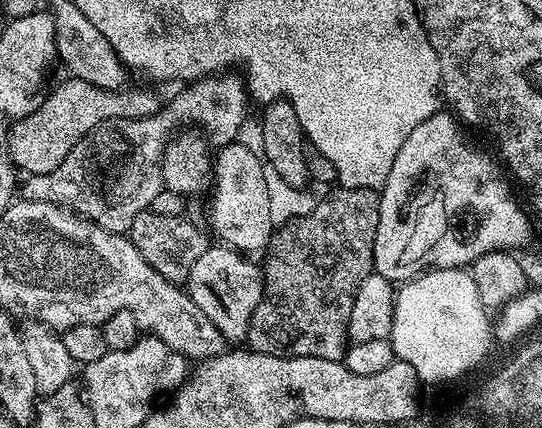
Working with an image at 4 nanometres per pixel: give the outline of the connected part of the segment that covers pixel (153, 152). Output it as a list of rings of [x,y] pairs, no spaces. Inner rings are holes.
[[[218,72],[208,78],[198,78],[178,90],[181,91],[178,92],[173,106],[166,105],[152,118],[109,118],[99,123],[91,132],[87,132],[87,136],[83,136],[83,140],[79,140],[79,144],[75,144],[75,148],[71,148],[71,152],[67,152],[67,160],[63,160],[53,172],[28,175],[19,188],[22,199],[64,206],[112,234],[128,232],[131,220],[139,216],[139,212],[149,209],[149,205],[163,188],[161,161],[169,139],[174,137],[178,128],[199,128],[210,147],[220,148],[238,141],[240,126],[250,117],[251,99],[240,73]]]

